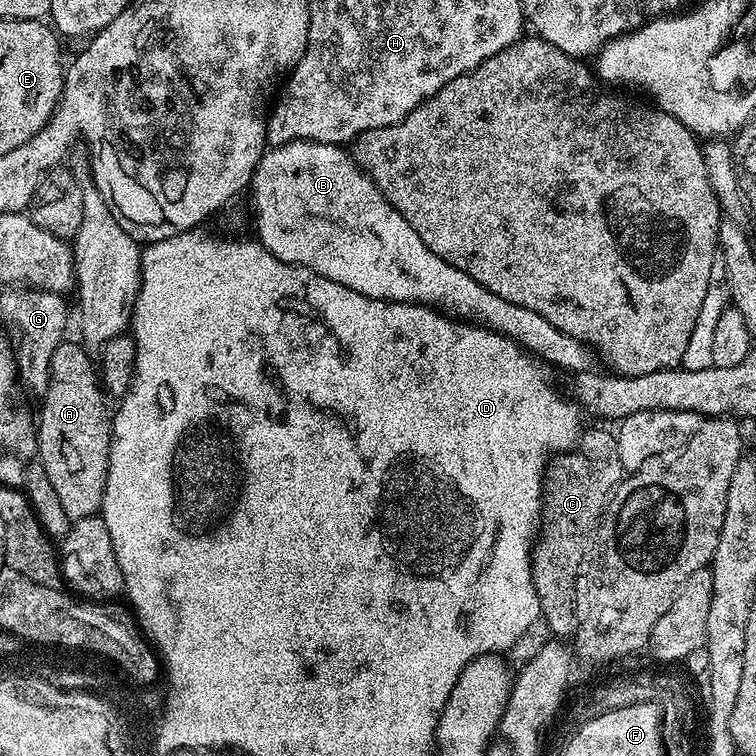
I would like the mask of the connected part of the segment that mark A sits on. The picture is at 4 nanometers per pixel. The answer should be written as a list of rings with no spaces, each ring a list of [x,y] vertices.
[[[65,339],[64,343],[54,350],[54,358],[50,358],[48,371],[48,389],[44,391],[40,408],[40,428],[38,424],[38,460],[43,464],[46,475],[50,477],[58,498],[62,498],[62,506],[72,520],[81,520],[87,516],[95,516],[100,512],[106,490],[106,474],[108,459],[112,453],[112,416],[106,393],[98,379],[98,368],[88,355],[89,349],[75,339]]]

